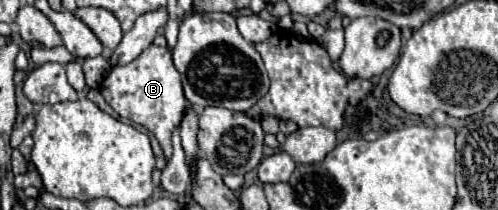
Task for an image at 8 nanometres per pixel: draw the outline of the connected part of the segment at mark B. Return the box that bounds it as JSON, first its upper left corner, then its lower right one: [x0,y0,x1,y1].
[100,44,188,158]

